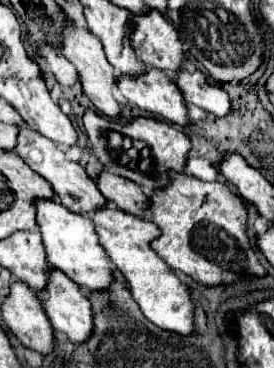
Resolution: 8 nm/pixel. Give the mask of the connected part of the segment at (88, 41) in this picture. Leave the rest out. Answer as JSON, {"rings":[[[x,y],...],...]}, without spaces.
{"rings":[[[68,19],[68,29],[64,29],[64,47],[62,47],[62,55],[66,59],[70,59],[74,63],[74,67],[78,69],[80,73],[80,81],[82,81],[82,87],[84,87],[84,93],[88,95],[88,99],[98,107],[100,113],[104,113],[106,117],[118,121],[120,115],[122,115],[122,105],[114,99],[112,95],[112,87],[116,85],[118,81],[118,75],[114,71],[114,67],[108,63],[106,55],[104,55],[104,49],[102,49],[102,43],[90,33],[90,31],[84,31],[80,27],[76,27],[70,19]]]}

